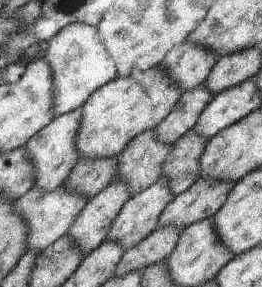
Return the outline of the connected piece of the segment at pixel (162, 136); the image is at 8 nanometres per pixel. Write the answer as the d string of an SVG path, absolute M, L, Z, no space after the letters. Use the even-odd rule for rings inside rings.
M204 84L186 91L171 114L154 128L156 136L164 144L172 146L175 140L195 126L199 116L214 98L215 94L204 87Z

